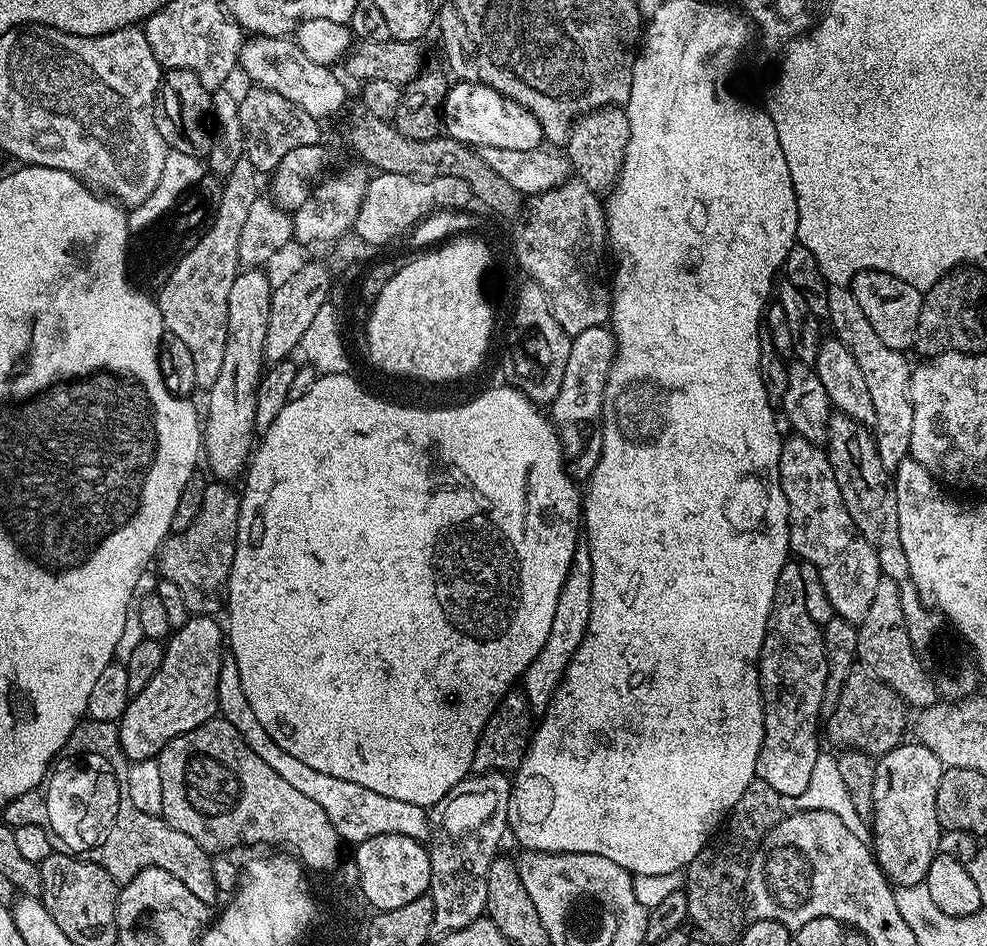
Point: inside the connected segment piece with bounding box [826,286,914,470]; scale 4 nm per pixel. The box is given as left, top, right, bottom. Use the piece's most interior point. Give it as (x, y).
(887, 372)

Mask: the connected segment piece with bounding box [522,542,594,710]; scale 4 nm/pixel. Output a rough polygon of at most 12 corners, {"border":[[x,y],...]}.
{"border":[[576,545],[550,638],[522,677],[543,710],[582,646],[594,566]]}

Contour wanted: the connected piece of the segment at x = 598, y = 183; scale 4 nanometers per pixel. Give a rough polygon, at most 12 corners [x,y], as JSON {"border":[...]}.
{"border":[[596,108],[572,125],[575,179],[604,194],[630,142],[627,111]]}

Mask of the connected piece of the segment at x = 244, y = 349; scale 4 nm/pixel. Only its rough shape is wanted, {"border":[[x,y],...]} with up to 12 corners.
{"border":[[273,281],[230,286],[226,354],[207,389],[202,452],[232,482],[254,451]]}

